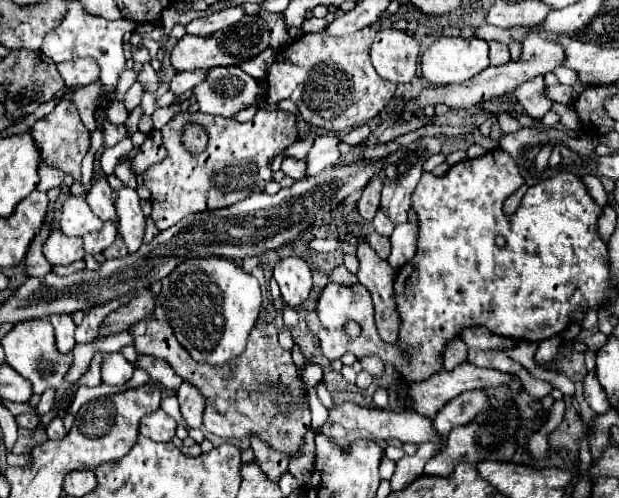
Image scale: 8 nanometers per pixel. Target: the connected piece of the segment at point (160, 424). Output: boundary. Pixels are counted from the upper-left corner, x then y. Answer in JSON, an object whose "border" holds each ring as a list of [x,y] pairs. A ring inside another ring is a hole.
{"border":[[[160,408],[140,420],[140,434],[154,442],[168,442],[176,436],[176,422]]]}

